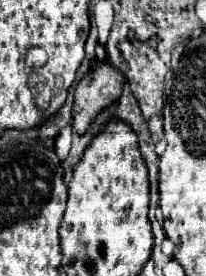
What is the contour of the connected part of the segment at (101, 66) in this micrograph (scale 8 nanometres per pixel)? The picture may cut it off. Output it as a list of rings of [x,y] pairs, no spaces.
[[[110,61],[98,63],[92,75],[84,75],[76,87],[76,101],[72,109],[74,129],[78,133],[84,133],[96,113],[120,97],[124,83],[126,79],[122,71],[110,65]]]

